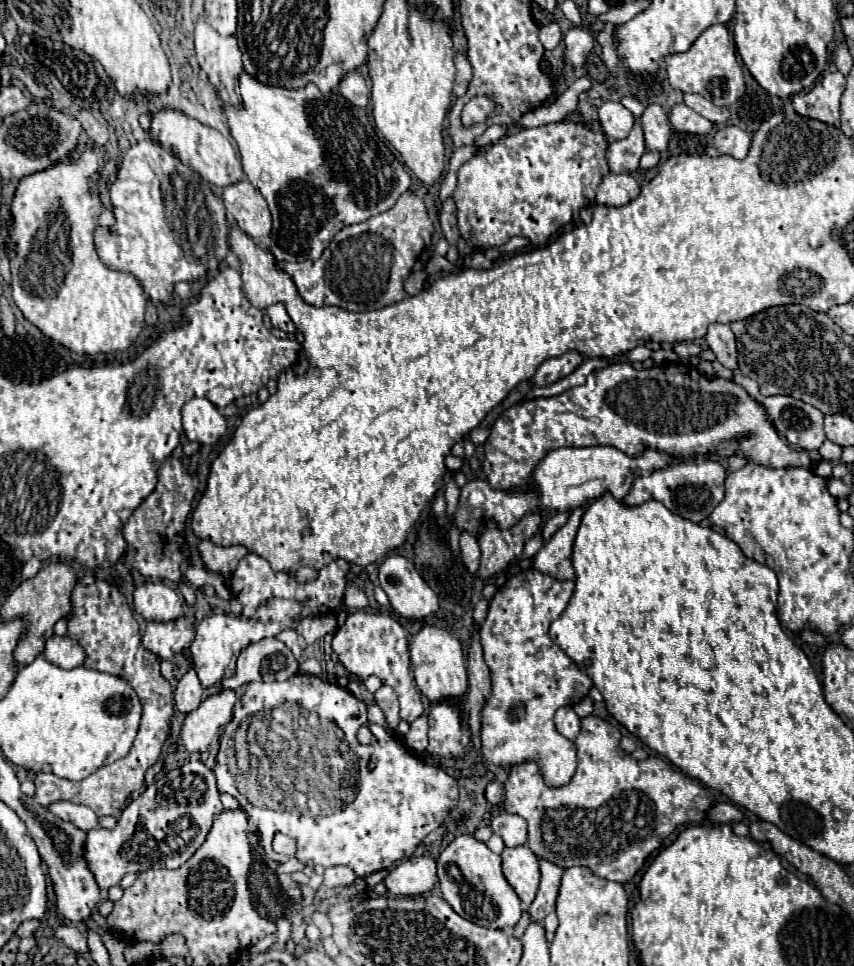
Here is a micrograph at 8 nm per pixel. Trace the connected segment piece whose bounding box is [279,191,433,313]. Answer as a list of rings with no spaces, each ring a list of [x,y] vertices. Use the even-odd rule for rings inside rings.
[[[403,193],[393,209],[375,215],[363,223],[343,227],[329,247],[323,251],[323,255],[317,261],[303,261],[303,263],[281,263],[279,269],[285,271],[293,283],[297,285],[297,291],[301,299],[313,307],[325,307],[335,305],[347,311],[363,313],[371,309],[381,309],[387,305],[393,305],[397,301],[403,301],[407,297],[403,283],[409,277],[419,253],[427,247],[431,247],[431,235],[433,235],[433,223],[427,215],[425,203],[415,193]]]

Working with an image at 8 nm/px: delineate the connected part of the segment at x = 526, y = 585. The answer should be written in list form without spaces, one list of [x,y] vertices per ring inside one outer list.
[[[537,569],[511,577],[489,601],[489,613],[479,629],[493,691],[483,707],[483,757],[493,765],[535,761],[549,787],[567,785],[577,769],[575,745],[557,733],[553,715],[559,707],[577,705],[589,695],[593,681],[549,637],[549,625],[567,607],[573,581],[557,581]]]

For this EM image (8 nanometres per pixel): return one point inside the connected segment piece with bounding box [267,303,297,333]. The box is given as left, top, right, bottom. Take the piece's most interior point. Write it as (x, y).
(279, 318)

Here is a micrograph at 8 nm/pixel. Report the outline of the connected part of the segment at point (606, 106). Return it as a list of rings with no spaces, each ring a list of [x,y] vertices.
[[[607,101],[599,107],[599,121],[601,121],[603,133],[611,141],[617,141],[627,137],[627,133],[631,131],[635,123],[635,117],[619,101]]]

